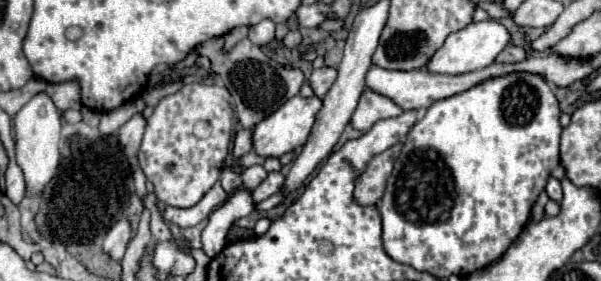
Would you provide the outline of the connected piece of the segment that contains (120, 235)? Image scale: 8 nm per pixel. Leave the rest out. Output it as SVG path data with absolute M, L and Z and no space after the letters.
M128 220L116 222L116 224L110 228L110 232L106 234L104 252L106 252L110 258L114 258L114 260L122 260L130 236L132 236L132 224L130 224Z

